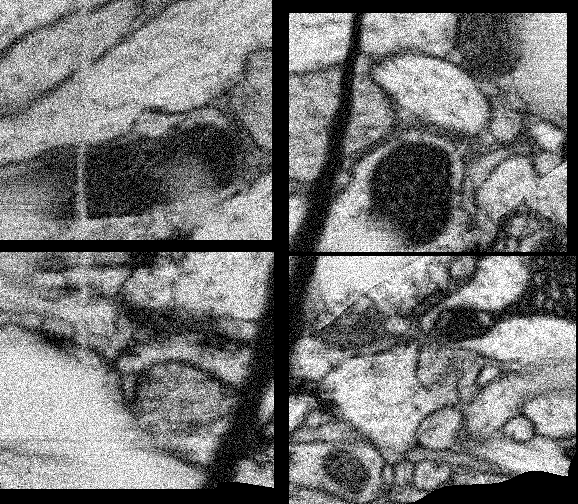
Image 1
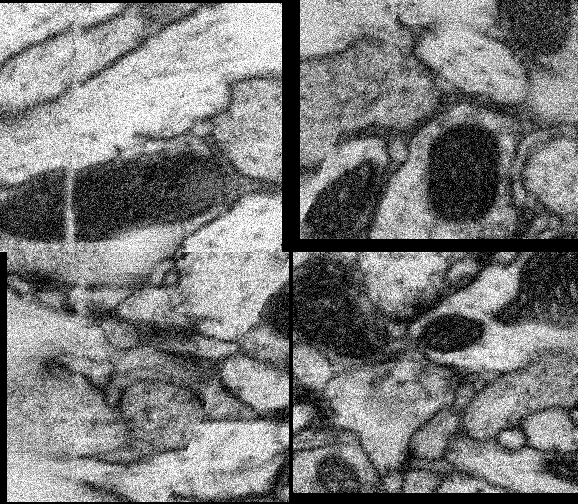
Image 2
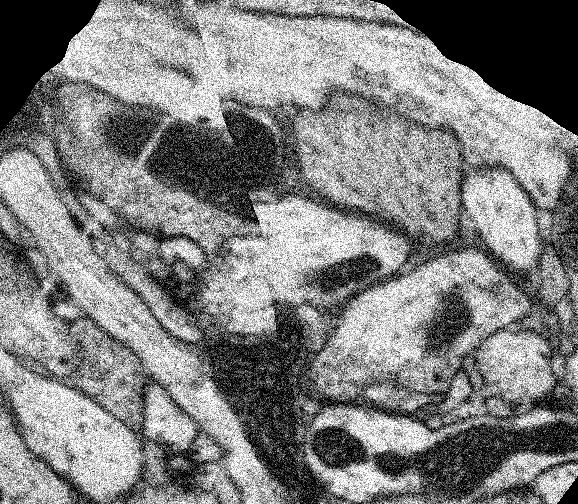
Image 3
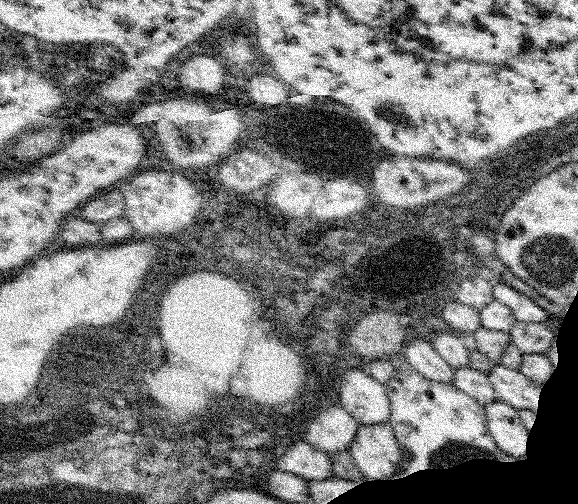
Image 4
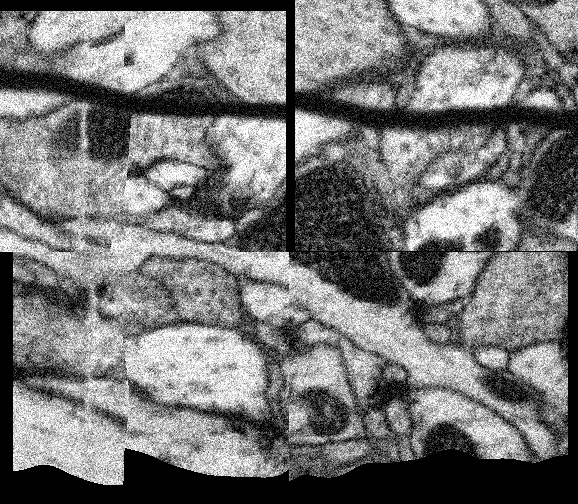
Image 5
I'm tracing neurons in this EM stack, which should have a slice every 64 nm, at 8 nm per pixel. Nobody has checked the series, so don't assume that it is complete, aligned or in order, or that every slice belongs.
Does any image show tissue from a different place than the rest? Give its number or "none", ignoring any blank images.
4

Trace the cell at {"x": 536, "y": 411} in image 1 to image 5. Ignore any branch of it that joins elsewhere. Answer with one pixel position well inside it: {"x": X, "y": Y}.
{"x": 557, "y": 370}

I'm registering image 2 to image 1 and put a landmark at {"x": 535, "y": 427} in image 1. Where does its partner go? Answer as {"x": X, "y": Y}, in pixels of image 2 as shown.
{"x": 527, "y": 439}

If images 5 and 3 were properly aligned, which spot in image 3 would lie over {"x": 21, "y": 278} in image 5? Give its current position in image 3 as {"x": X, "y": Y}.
{"x": 1, "y": 227}

